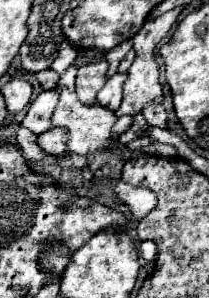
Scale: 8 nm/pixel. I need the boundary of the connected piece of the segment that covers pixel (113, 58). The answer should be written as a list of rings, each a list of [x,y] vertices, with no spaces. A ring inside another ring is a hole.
[[[128,39],[126,41],[123,41],[122,43],[120,43],[119,45],[117,45],[105,54],[105,58],[108,61],[109,65],[107,71],[108,76],[112,76],[115,73],[117,73],[120,61],[124,58],[126,53],[128,53],[128,51],[130,51],[130,49],[132,48],[133,41],[132,39]]]

